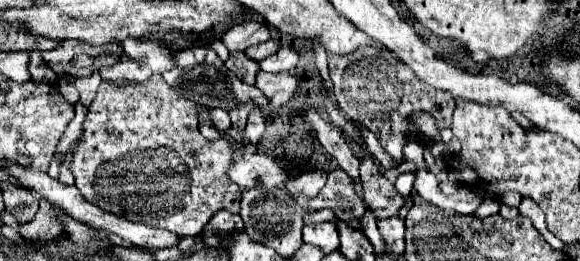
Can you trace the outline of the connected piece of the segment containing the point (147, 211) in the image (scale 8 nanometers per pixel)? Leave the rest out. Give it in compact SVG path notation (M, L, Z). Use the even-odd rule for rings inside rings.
M152 75L148 81L144 83L134 83L134 81L126 81L122 83L114 83L114 81L102 81L98 87L98 93L88 109L88 117L84 121L84 129L82 129L82 143L74 149L74 161L72 161L72 173L76 177L76 187L80 189L80 193L84 195L86 201L98 205L100 209L114 213L114 215L122 215L130 221L138 221L150 227L160 227L160 229L168 229L176 235L200 235L202 229L206 227L206 223L210 221L210 217L218 211L218 209L228 209L232 213L238 213L238 205L240 205L240 187L236 187L236 183L232 183L232 179L228 179L228 167L232 167L232 147L226 139L218 139L218 141L206 141L200 131L198 131L198 107L194 101L188 101L184 97L180 97L164 79L162 75Z

